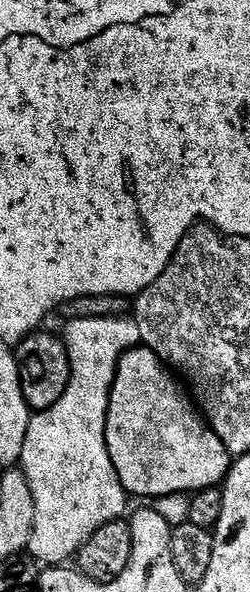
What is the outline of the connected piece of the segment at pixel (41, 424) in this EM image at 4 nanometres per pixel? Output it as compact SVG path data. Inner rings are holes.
M88 317L87 319L72 319L65 324L66 335L64 342L68 361L70 362L70 380L56 405L48 409L31 414L28 433L24 437L24 449L20 470L28 481L28 489L32 489L32 501L36 501L36 527L32 529L32 541L28 548L29 554L38 557L42 551L42 530L46 523L46 510L66 511L74 507L78 515L83 515L86 520L79 525L79 544L88 542L92 533L109 523L119 522L126 511L128 496L120 477L116 473L116 465L112 465L112 457L108 453L106 444L106 414L108 413L108 401L112 393L112 385L116 377L118 362L124 352L141 344L140 329L133 317L119 317L116 319L101 319L100 317ZM75 443L80 450L86 451L89 447L98 447L98 479L54 479L61 469L62 463L54 456L54 447L66 451Z

